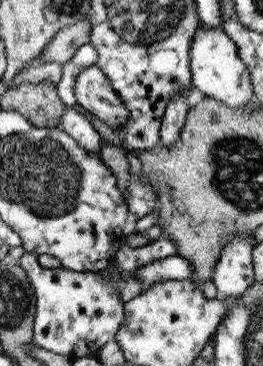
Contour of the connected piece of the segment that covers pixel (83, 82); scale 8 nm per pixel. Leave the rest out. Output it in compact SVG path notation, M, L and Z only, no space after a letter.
M97 65L83 69L75 77L75 99L78 105L105 121L115 133L127 123L127 106Z

